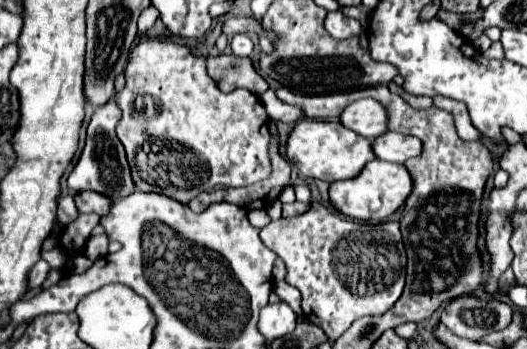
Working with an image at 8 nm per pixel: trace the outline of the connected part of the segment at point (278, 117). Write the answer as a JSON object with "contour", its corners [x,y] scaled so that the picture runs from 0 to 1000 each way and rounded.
{"contour":[[[509,255],[505,266],[493,272],[493,289],[512,335],[512,347],[520,352],[543,352],[543,358],[558,358],[565,352],[569,341],[577,341],[577,318],[569,301],[550,301],[550,295],[539,295],[531,289],[516,255]]]}

